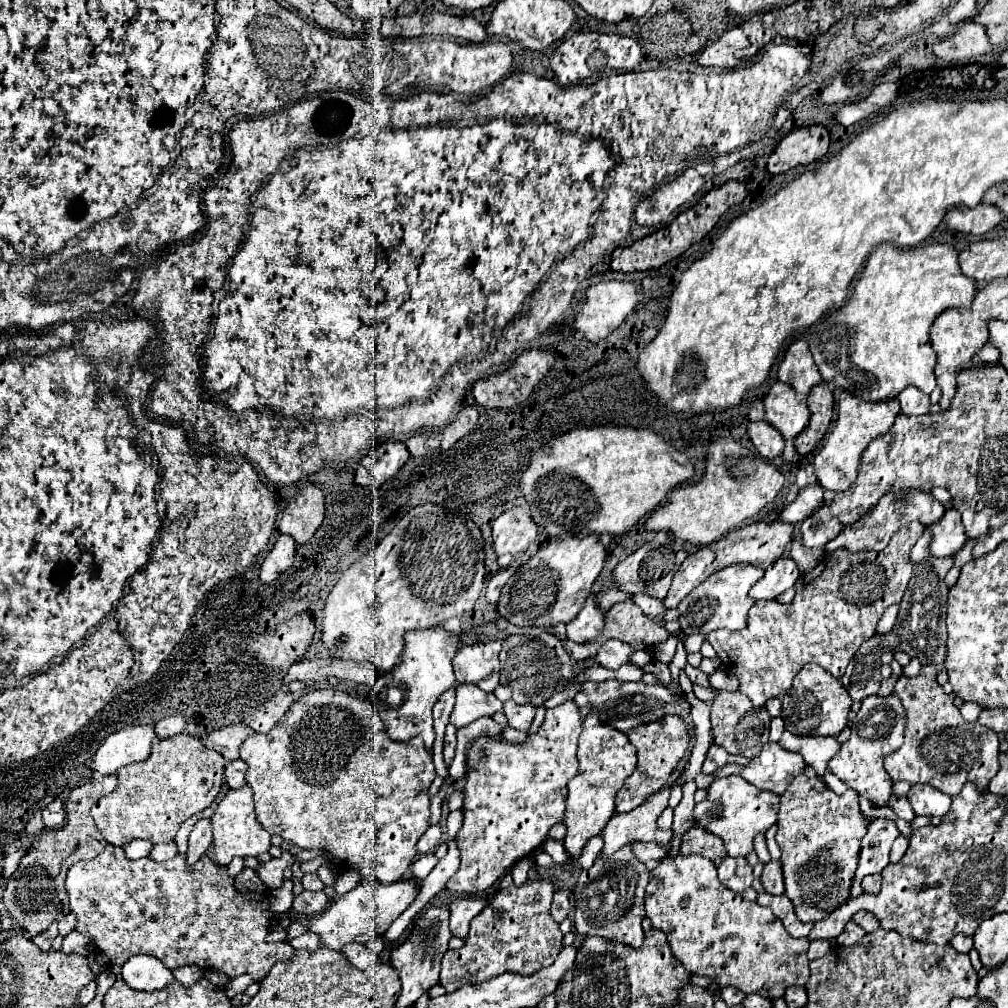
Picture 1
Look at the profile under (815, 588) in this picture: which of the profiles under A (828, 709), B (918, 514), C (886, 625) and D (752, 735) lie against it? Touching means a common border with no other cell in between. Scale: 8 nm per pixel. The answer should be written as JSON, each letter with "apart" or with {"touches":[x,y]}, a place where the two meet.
{"A":{"touches":[803,666]},"B":{"touches":[877,550]},"C":{"touches":[882,614]},"D":{"touches":[750,699]}}

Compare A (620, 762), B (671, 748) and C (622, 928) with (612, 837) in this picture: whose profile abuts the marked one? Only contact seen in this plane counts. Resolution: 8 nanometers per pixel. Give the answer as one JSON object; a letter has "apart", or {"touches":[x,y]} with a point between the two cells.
{"A":{"touches":[606,824]},"B":{"touches":[632,809]},"C":{"touches":[613,854]}}

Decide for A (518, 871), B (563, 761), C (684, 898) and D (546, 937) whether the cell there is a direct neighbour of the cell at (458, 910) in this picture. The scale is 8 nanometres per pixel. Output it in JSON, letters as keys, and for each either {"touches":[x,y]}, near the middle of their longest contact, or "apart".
{"A":"apart","B":{"touches":[470,894]},"C":"apart","D":{"touches":[474,917]}}

